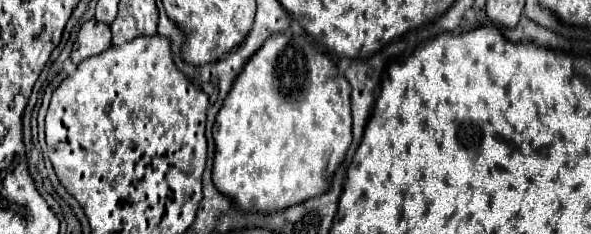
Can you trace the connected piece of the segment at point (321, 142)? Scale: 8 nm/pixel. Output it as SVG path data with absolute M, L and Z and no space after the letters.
M271 37L255 57L251 57L233 83L213 127L217 145L213 183L233 199L241 213L273 213L299 205L329 189L335 169L343 163L351 145L351 85L337 75L337 65L303 37Z

